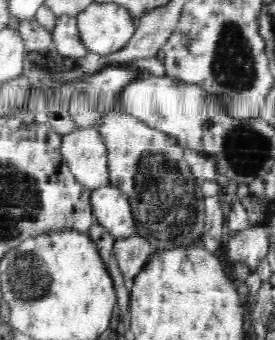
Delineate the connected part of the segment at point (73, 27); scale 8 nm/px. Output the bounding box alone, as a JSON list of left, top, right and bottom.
[51,16,88,60]

